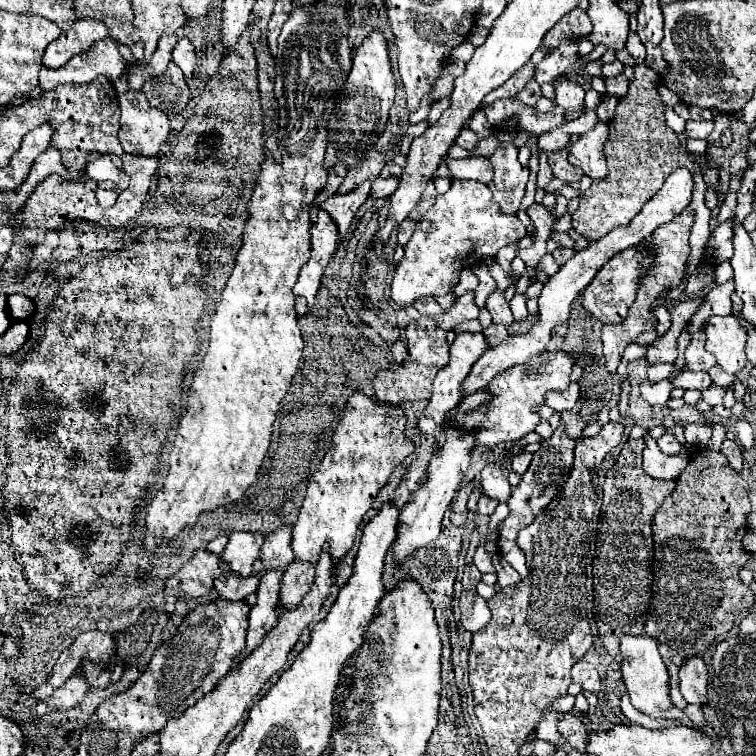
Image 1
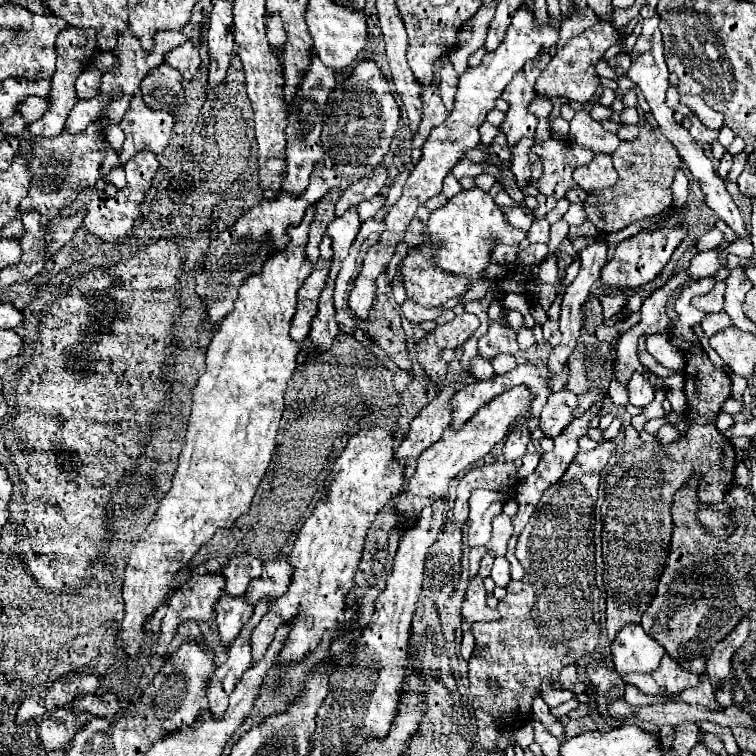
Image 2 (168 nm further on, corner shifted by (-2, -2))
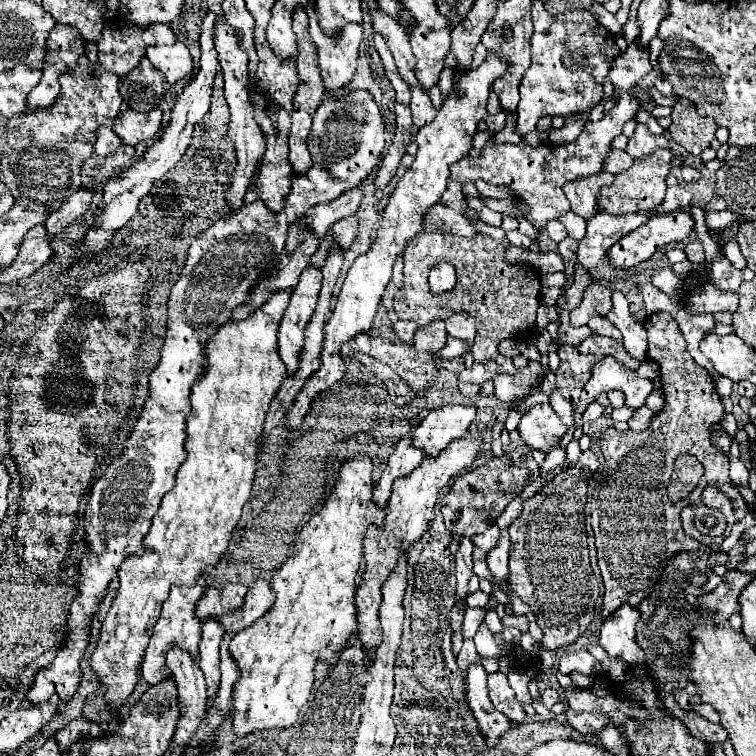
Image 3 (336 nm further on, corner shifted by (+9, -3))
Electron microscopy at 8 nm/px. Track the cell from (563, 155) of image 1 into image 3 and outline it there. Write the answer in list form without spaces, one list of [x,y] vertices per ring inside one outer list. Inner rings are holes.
[[[631,43],[627,47],[625,53],[619,53],[613,59],[611,71],[609,71],[609,81],[615,85],[615,107],[597,123],[587,121],[581,135],[571,141],[571,143],[563,143],[563,145],[555,145],[555,143],[547,143],[547,145],[539,145],[539,147],[531,147],[525,141],[511,145],[511,143],[503,143],[503,145],[491,145],[487,143],[481,157],[473,159],[473,157],[463,157],[461,161],[451,165],[451,179],[453,181],[477,181],[483,179],[491,185],[507,185],[511,187],[517,197],[521,197],[525,203],[529,203],[531,211],[527,215],[529,223],[537,229],[545,229],[547,221],[561,217],[563,213],[569,211],[569,201],[563,193],[563,183],[579,179],[579,177],[587,177],[593,173],[603,171],[601,161],[605,159],[605,153],[611,149],[611,141],[613,137],[621,135],[621,127],[625,121],[633,119],[637,109],[639,109],[639,99],[631,93],[633,85],[637,85],[647,73],[651,71],[649,65],[649,49],[637,49],[637,43]]]

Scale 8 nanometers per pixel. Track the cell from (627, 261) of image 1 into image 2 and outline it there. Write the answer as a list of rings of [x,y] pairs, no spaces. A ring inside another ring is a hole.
[[[660,226],[660,228],[644,230],[632,238],[622,240],[614,250],[612,260],[602,268],[602,282],[606,286],[626,290],[626,288],[642,286],[642,284],[654,280],[662,272],[662,268],[666,266],[672,252],[682,242],[682,238],[686,238],[686,234],[688,234],[688,230],[684,226]]]

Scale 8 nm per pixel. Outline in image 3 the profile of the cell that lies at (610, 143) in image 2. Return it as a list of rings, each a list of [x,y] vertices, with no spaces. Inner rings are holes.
[[[611,149],[605,157],[605,171],[609,173],[623,173],[625,169],[629,169],[629,165],[633,165],[633,157],[627,155],[625,151],[619,149]]]

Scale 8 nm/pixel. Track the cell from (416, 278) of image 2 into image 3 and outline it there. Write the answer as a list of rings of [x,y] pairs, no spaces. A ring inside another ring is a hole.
[[[419,233],[415,235],[403,253],[403,285],[397,289],[393,297],[393,309],[399,315],[399,319],[413,319],[417,325],[427,325],[431,319],[445,319],[451,311],[467,311],[477,319],[477,339],[473,343],[473,357],[475,361],[485,361],[497,355],[497,343],[507,337],[515,337],[521,331],[535,331],[535,313],[539,307],[539,275],[531,265],[519,263],[509,265],[503,257],[503,245],[495,239],[491,239],[485,233],[477,233],[475,237],[455,237],[455,235],[443,235],[443,233]],[[437,261],[447,261],[455,265],[457,269],[457,285],[451,291],[445,293],[433,293],[429,289],[429,269]]]

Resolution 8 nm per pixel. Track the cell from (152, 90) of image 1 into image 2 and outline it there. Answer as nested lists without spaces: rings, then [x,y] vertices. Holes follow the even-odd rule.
[[[166,63],[150,70],[140,84],[144,104],[148,104],[148,108],[166,110],[164,104],[168,100],[172,100],[172,104],[176,102],[174,96],[182,90],[182,81],[180,72]]]

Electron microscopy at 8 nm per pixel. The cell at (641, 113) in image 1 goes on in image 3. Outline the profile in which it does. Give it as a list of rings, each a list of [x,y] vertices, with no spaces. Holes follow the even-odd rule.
[[[655,149],[649,155],[643,155],[639,161],[635,161],[625,173],[617,173],[615,181],[609,187],[603,187],[597,197],[597,211],[609,213],[609,215],[625,215],[625,213],[653,213],[665,197],[665,177],[671,171],[669,165],[671,151],[669,149]]]

